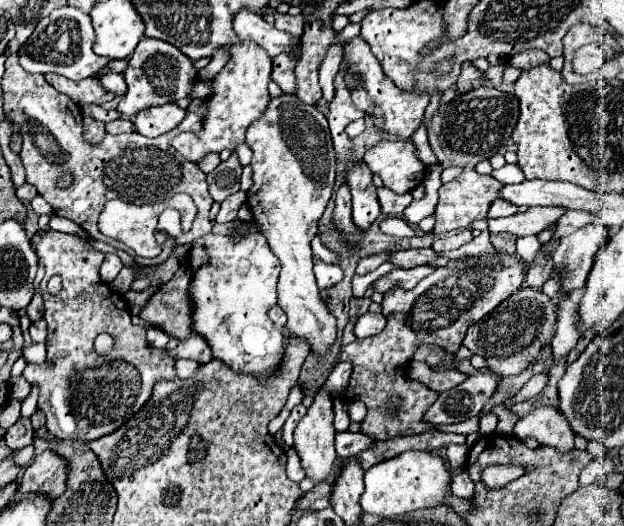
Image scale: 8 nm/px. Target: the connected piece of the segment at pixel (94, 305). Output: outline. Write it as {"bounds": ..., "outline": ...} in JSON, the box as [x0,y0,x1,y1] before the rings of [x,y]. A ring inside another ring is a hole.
{"bounds":[23,230,175,442],"outline":[[[47,230],[45,236],[35,234],[35,252],[45,264],[45,278],[41,292],[45,300],[47,323],[47,360],[39,366],[27,364],[23,376],[29,384],[39,388],[39,410],[45,412],[47,430],[59,440],[89,442],[117,430],[153,390],[153,382],[161,378],[175,378],[173,358],[165,350],[151,348],[145,340],[145,328],[131,322],[129,304],[119,292],[99,278],[99,266],[105,258],[85,240]],[[51,276],[61,276],[59,294],[47,292]],[[99,334],[115,336],[115,350],[111,354],[97,354],[93,342]]]}

